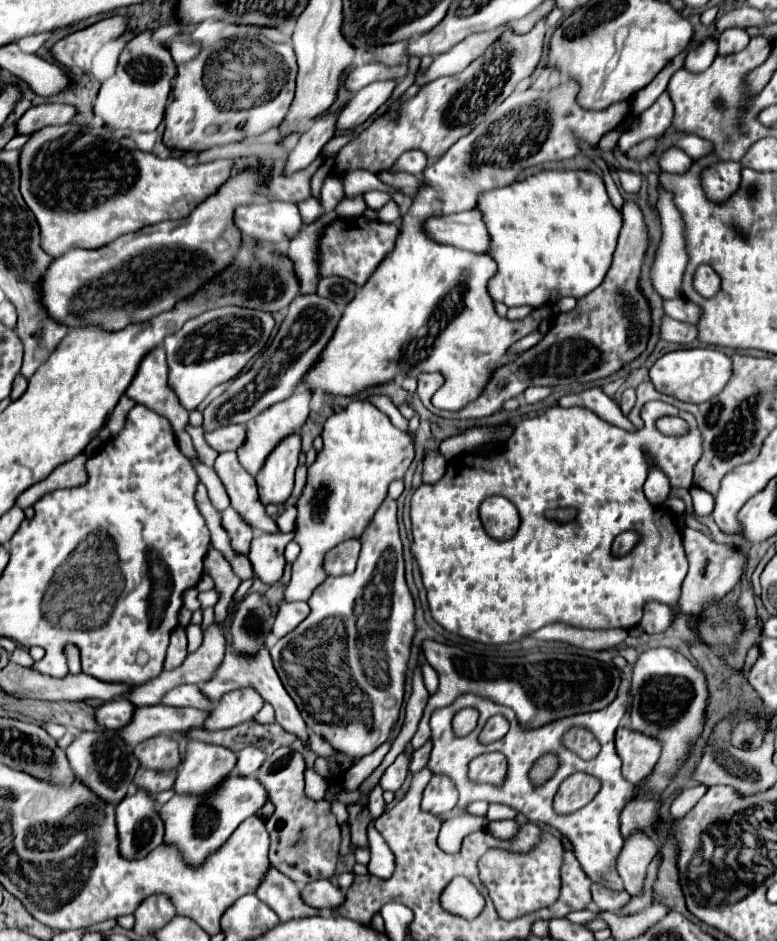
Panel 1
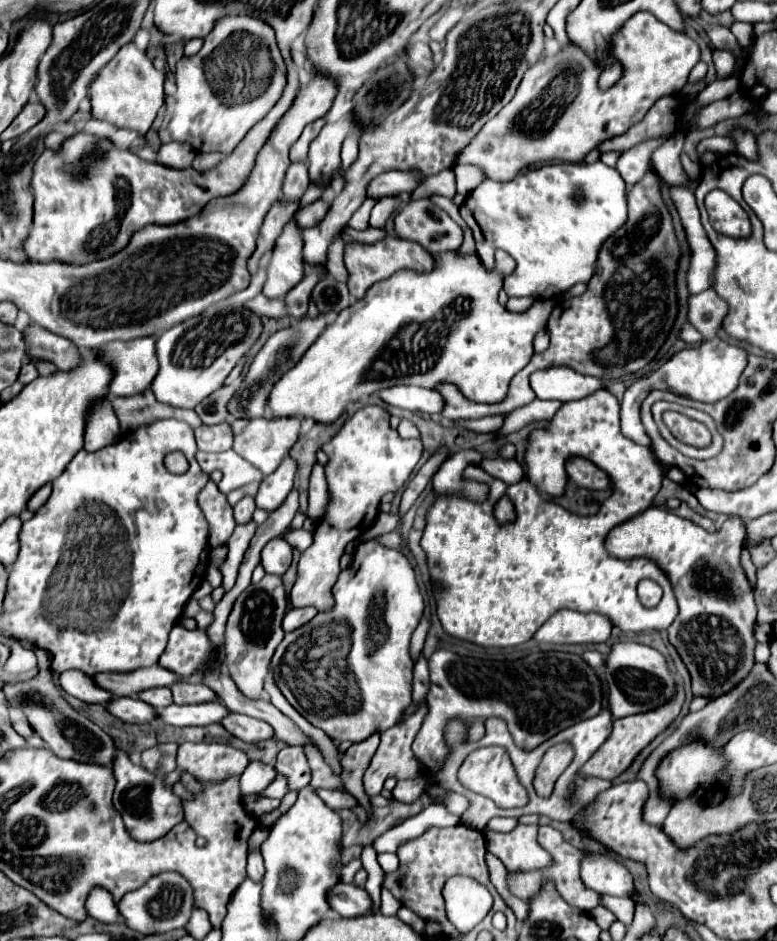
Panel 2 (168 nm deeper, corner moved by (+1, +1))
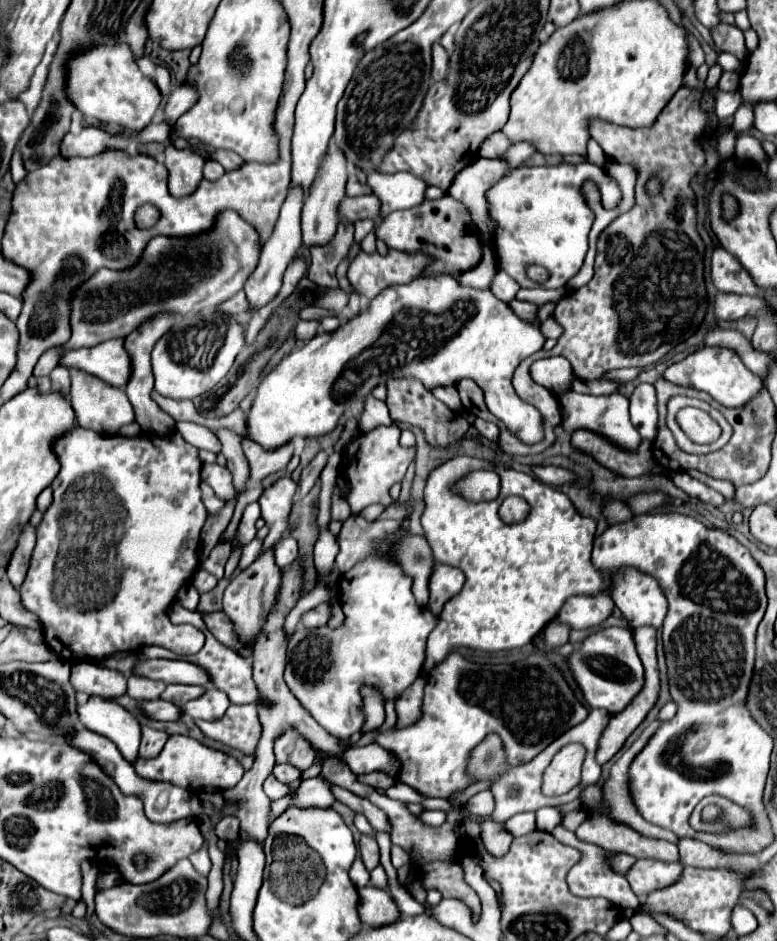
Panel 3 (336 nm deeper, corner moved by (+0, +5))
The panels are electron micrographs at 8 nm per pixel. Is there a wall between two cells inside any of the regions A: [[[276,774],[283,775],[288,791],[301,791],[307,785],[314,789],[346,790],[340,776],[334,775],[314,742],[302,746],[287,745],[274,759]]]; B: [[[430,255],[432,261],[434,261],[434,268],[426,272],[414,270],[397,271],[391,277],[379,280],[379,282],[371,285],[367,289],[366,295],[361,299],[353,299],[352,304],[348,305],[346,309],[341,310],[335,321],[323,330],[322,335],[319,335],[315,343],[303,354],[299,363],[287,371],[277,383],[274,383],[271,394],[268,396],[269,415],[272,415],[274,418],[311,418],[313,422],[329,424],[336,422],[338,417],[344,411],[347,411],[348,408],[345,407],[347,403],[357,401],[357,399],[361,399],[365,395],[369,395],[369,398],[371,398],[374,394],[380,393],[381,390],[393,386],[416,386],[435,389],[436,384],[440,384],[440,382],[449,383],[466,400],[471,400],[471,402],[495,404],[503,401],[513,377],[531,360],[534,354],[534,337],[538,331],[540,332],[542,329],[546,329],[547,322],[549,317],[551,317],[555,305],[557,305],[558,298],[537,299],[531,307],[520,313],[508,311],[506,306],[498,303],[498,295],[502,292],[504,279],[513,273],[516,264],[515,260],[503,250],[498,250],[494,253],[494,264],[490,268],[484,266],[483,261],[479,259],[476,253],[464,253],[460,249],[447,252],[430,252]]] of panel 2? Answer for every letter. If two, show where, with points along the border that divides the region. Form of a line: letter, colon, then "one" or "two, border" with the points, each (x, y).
A: two, border (302, 746), (301, 748), (310, 771), (309, 784)
B: one

